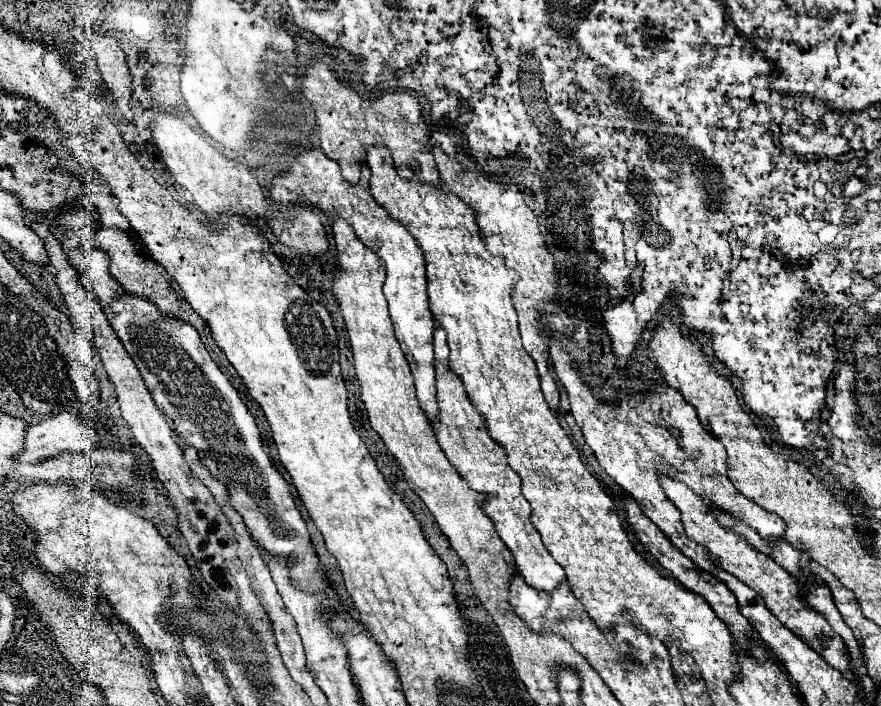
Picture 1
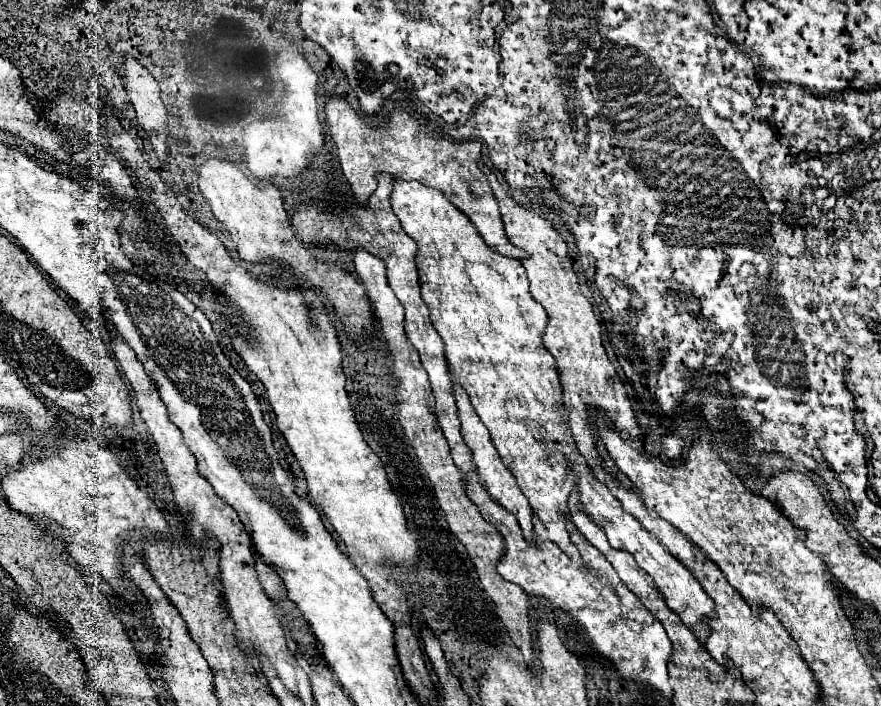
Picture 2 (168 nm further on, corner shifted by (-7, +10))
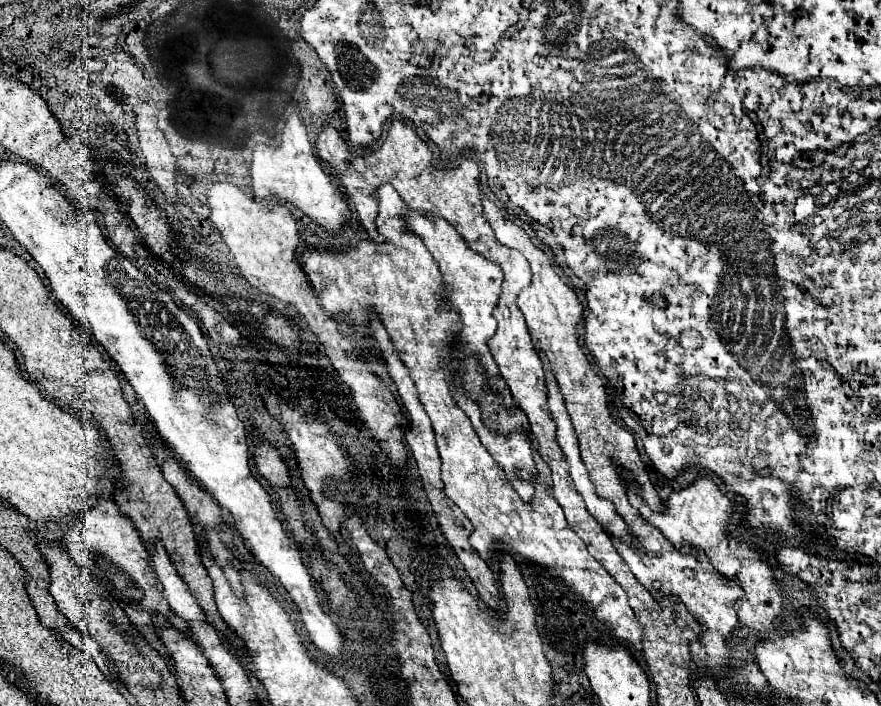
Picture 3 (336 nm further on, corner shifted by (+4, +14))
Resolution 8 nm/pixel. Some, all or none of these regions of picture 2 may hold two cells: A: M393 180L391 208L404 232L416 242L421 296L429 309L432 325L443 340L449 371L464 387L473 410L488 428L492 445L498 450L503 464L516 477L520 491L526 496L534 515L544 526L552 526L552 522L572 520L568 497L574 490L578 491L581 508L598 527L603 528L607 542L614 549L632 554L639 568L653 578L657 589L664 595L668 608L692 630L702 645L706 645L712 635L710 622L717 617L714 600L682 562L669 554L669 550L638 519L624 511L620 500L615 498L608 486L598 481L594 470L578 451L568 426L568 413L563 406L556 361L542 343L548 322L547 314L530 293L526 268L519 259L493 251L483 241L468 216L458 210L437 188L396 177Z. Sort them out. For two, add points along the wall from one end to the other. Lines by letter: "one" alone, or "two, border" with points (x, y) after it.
A: one

